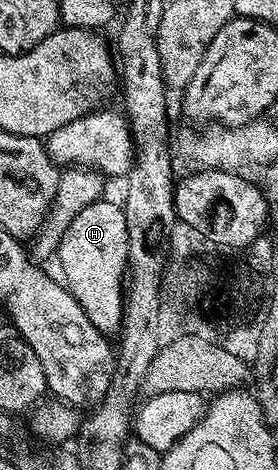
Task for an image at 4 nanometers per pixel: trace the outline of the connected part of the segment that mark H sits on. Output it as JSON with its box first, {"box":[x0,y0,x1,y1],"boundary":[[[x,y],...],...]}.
{"box":[55,199,129,335],"boundary":[[[108,199],[83,207],[71,227],[63,235],[55,254],[55,261],[61,264],[60,276],[70,295],[83,307],[87,319],[95,323],[100,333],[113,335],[120,330],[121,317],[125,313],[123,282],[127,277],[129,244],[127,243],[127,219],[125,210]]]}

